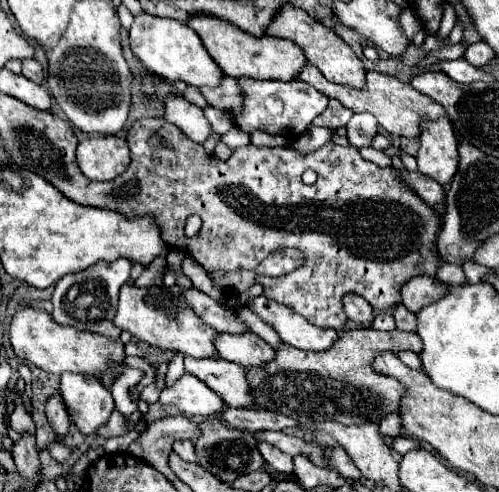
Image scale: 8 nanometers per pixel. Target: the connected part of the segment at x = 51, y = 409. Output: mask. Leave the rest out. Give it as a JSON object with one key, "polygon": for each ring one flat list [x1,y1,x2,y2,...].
{"polygon":[[53,394,53,396,49,396,49,398,47,398,45,414,47,414,47,420,49,420,51,428,55,430,55,434,65,436,65,434,69,432,71,418,69,418,67,408,63,408,63,398,61,398,59,394]]}

